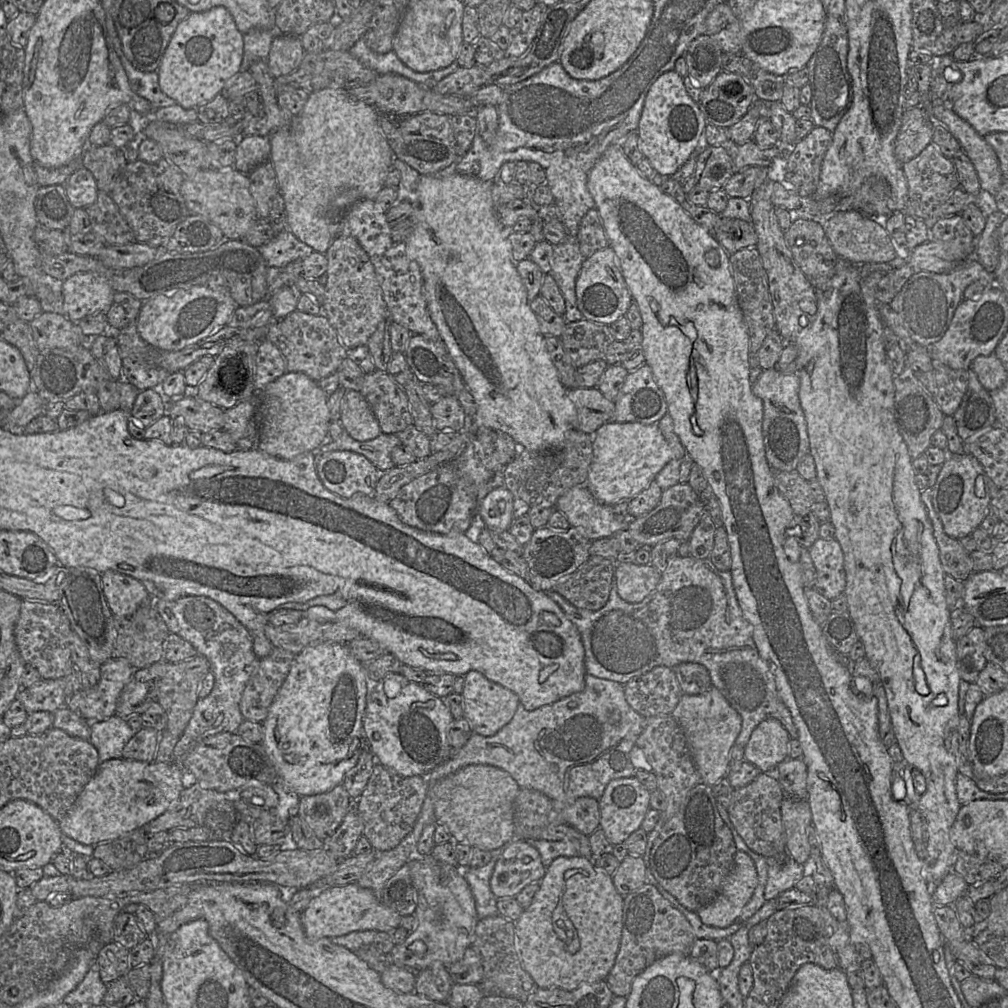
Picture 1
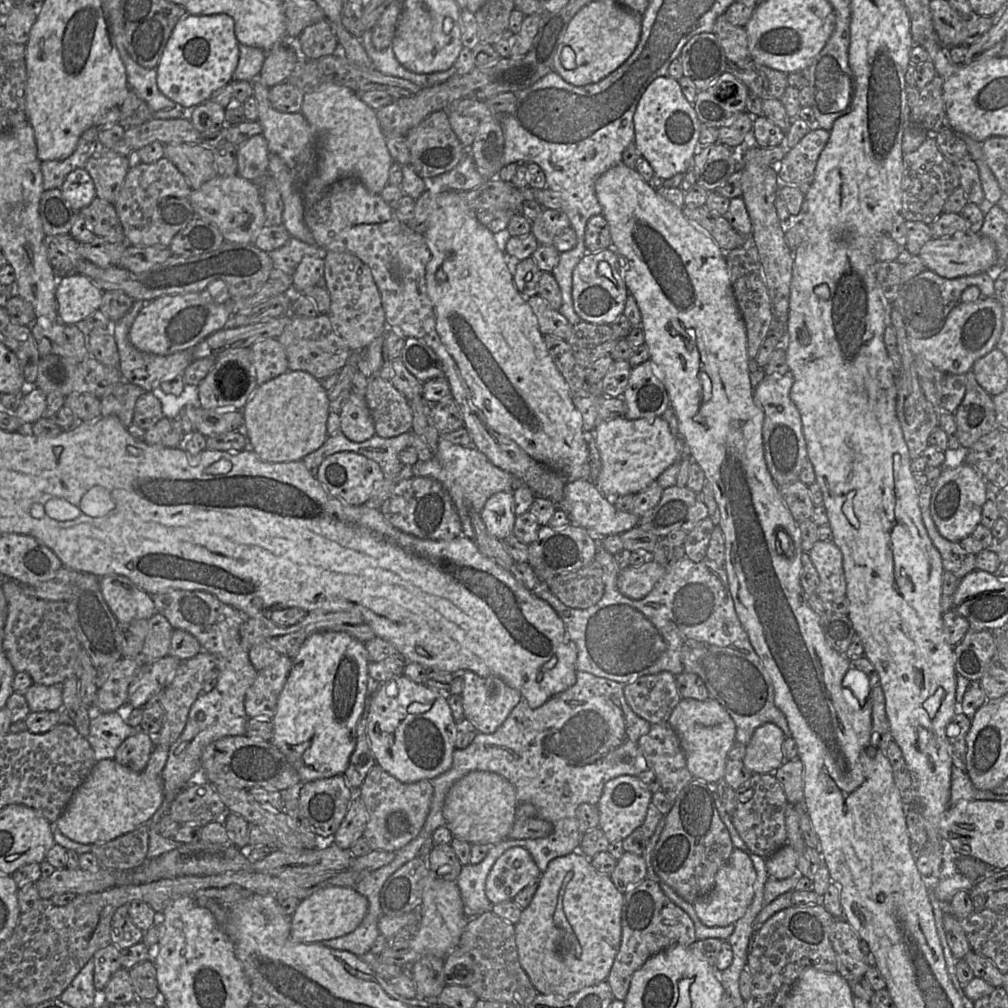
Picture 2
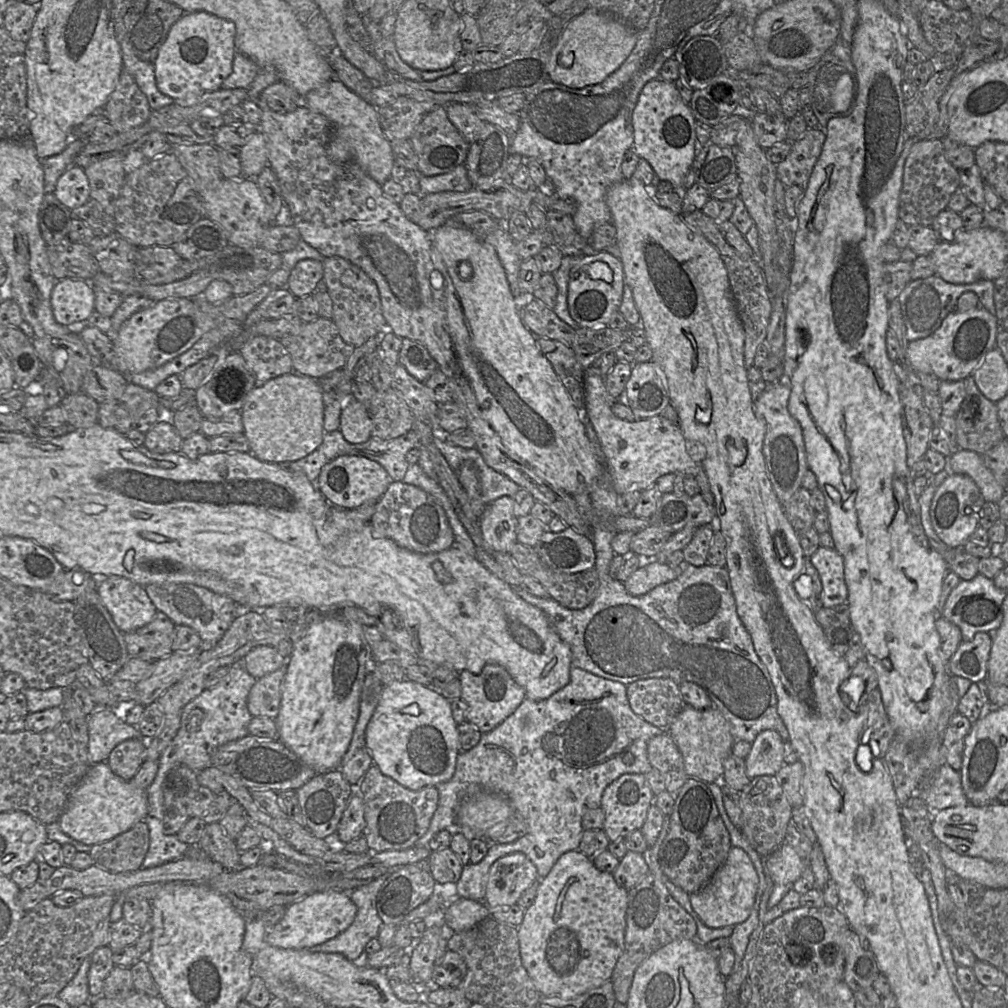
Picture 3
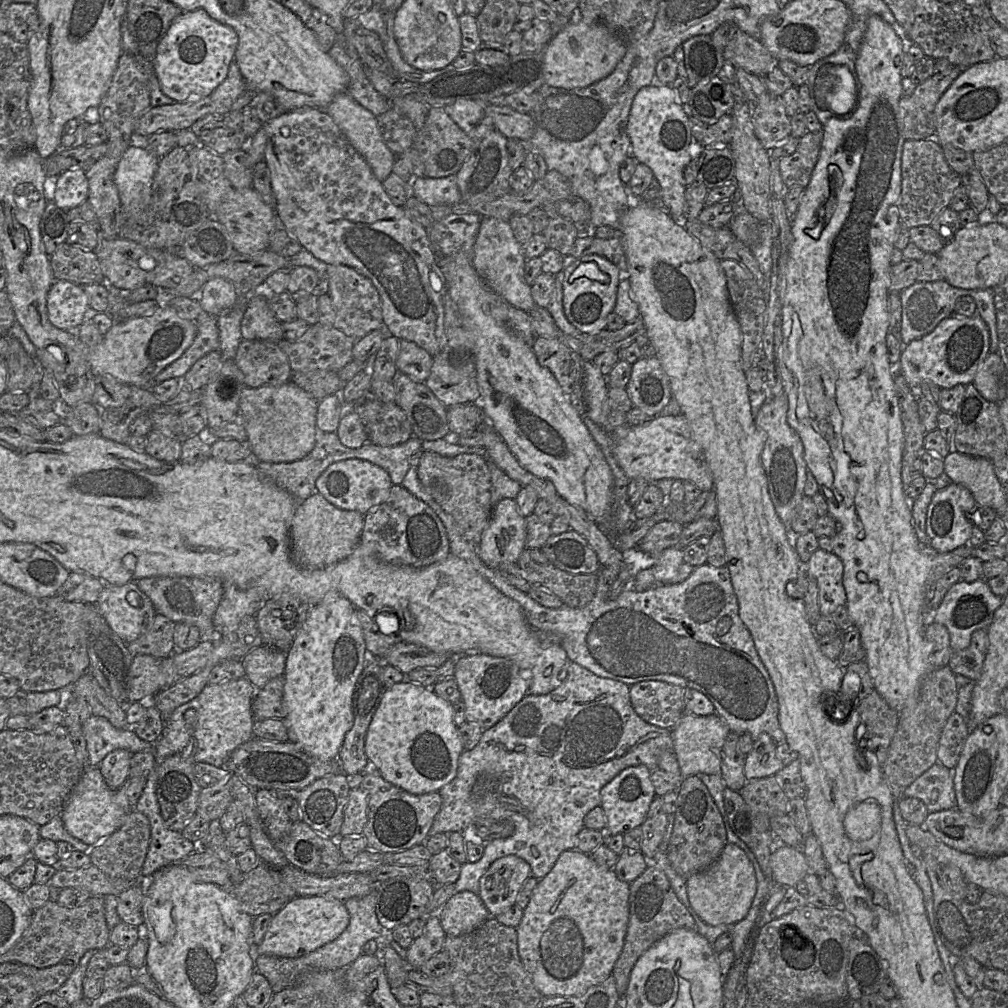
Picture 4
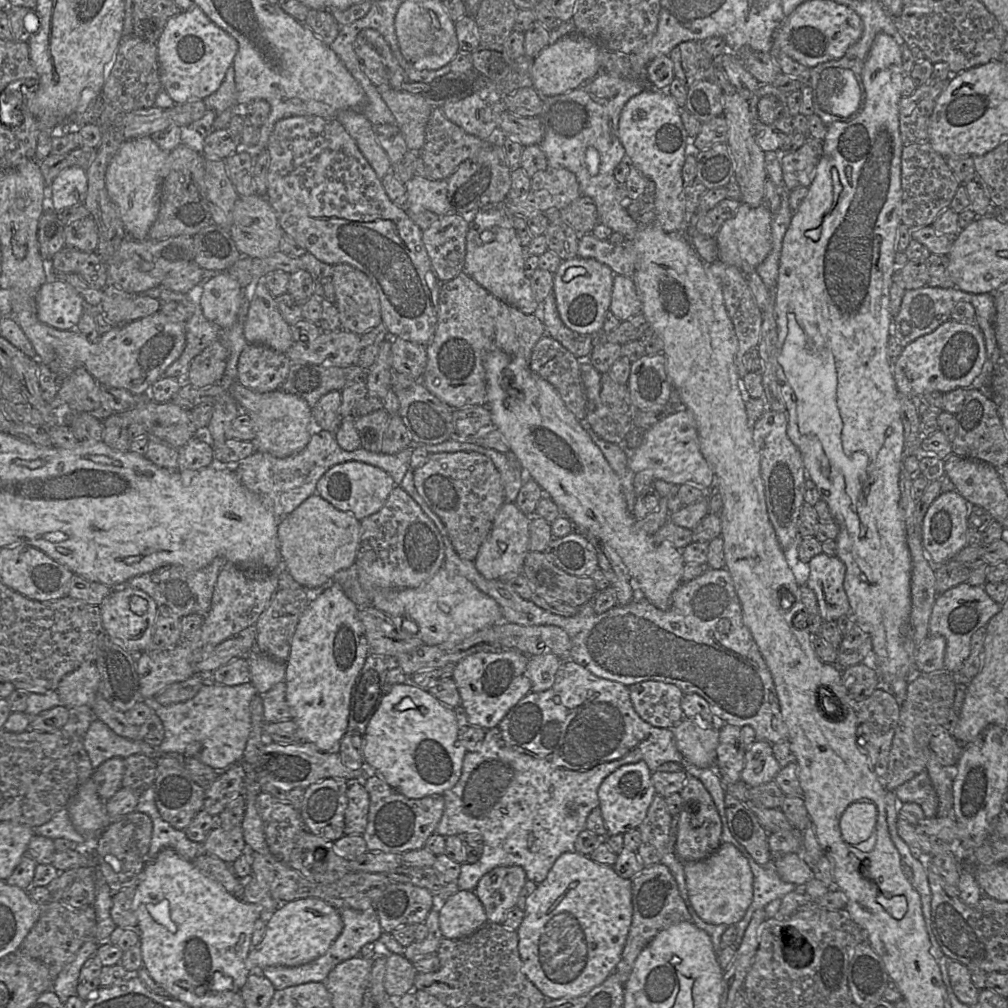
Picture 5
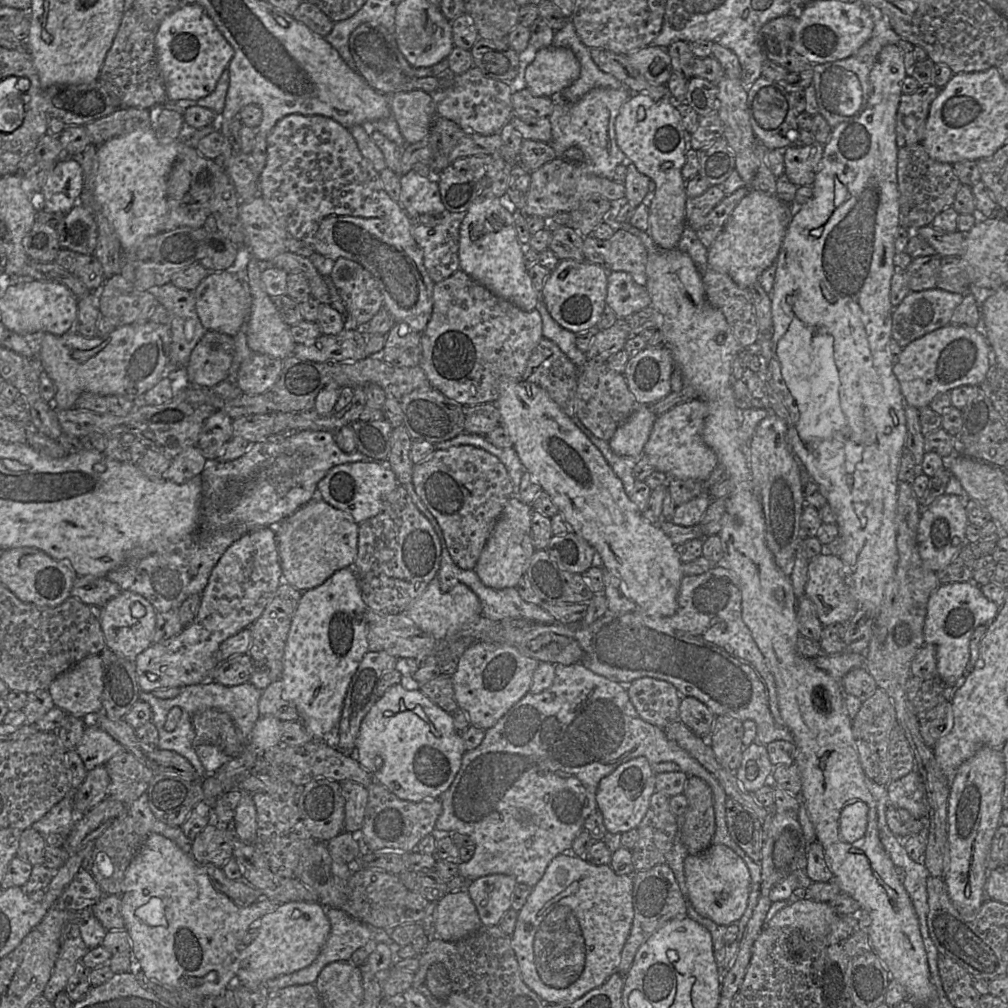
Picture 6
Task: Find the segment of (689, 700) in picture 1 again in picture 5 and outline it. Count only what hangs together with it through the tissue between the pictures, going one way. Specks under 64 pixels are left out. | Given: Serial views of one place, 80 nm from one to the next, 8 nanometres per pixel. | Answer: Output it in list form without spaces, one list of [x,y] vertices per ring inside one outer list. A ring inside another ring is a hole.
[[[683,718],[672,729],[676,746],[684,758],[700,768],[715,768],[719,731],[716,727],[702,728],[699,721]]]

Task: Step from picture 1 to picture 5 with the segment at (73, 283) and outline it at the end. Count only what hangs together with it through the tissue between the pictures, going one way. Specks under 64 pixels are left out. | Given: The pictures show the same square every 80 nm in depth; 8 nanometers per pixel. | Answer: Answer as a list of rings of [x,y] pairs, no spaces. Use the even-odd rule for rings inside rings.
[[[51,277],[39,288],[36,306],[42,323],[59,330],[71,330],[78,324],[87,304],[73,286]]]

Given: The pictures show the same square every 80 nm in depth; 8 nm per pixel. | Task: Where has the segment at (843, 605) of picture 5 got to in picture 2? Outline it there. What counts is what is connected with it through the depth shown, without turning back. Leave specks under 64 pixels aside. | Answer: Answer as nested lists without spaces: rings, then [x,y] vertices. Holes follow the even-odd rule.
[[[818,540],[810,550],[809,557],[820,578],[816,594],[830,602],[846,596],[843,554],[834,542]]]

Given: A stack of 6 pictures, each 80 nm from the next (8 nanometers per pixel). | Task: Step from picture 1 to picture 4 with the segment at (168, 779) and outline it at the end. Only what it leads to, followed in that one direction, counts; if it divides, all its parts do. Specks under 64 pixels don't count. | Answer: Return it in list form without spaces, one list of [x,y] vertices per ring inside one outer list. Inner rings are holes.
[[[98,766],[86,767],[61,811],[65,829],[87,845],[96,845],[106,839],[121,827],[129,812],[115,802],[115,791],[106,784]]]

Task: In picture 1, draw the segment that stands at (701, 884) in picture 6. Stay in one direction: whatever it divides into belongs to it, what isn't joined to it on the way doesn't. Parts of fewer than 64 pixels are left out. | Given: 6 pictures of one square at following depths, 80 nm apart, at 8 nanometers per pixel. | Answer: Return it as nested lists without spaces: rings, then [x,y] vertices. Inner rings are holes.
[[[737,850],[734,865],[721,886],[717,897],[701,908],[697,914],[707,926],[726,928],[741,915],[758,883],[758,876],[752,858]]]

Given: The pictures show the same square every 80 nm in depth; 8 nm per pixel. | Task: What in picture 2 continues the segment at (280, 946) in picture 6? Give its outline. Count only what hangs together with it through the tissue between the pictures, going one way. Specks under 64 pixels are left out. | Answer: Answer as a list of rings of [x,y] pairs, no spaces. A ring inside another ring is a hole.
[[[330,886],[300,901],[291,915],[290,937],[295,943],[318,943],[344,936],[355,930],[368,910],[368,900],[355,887]]]

